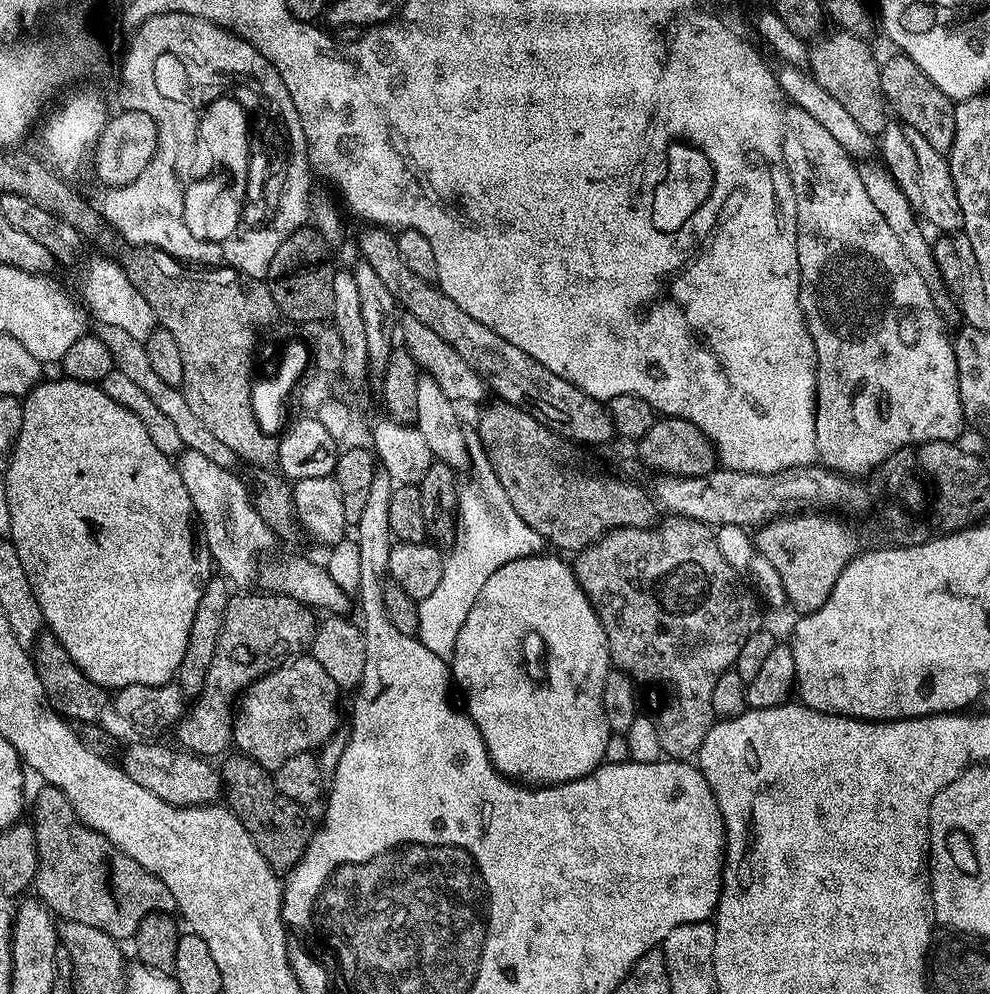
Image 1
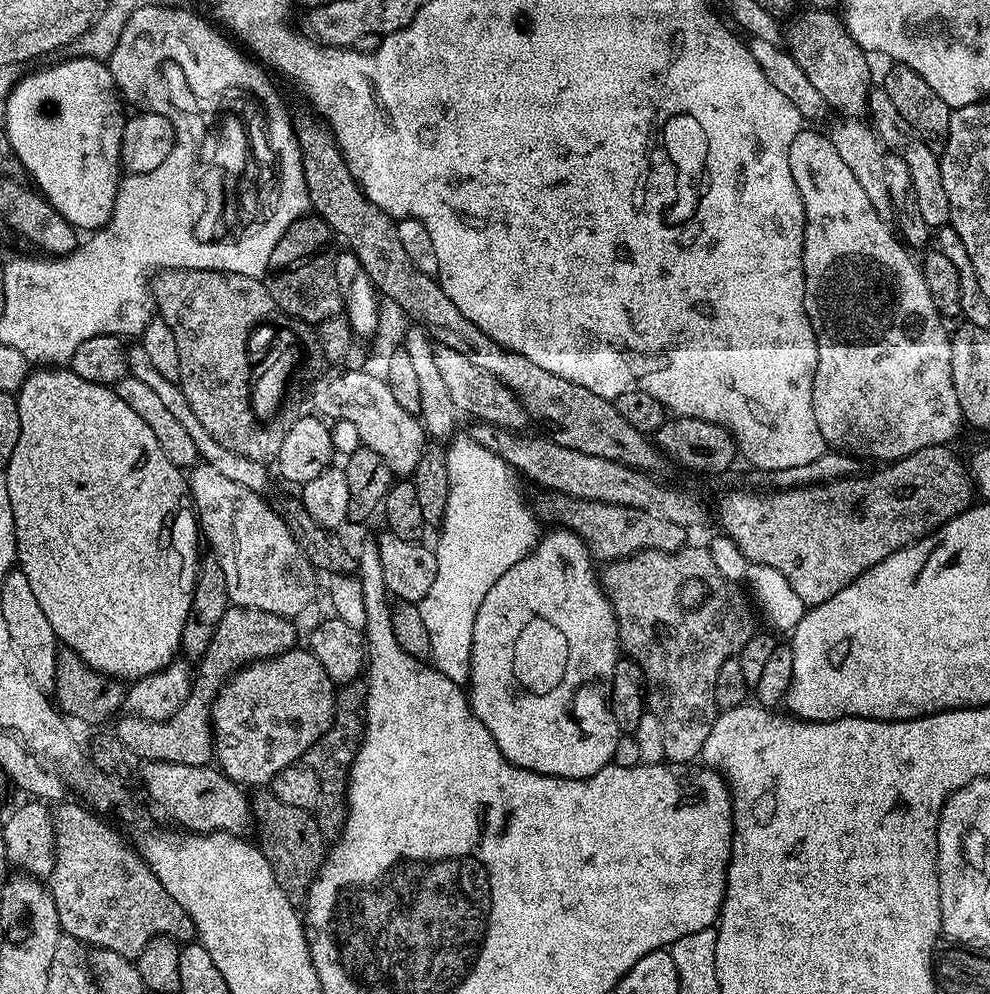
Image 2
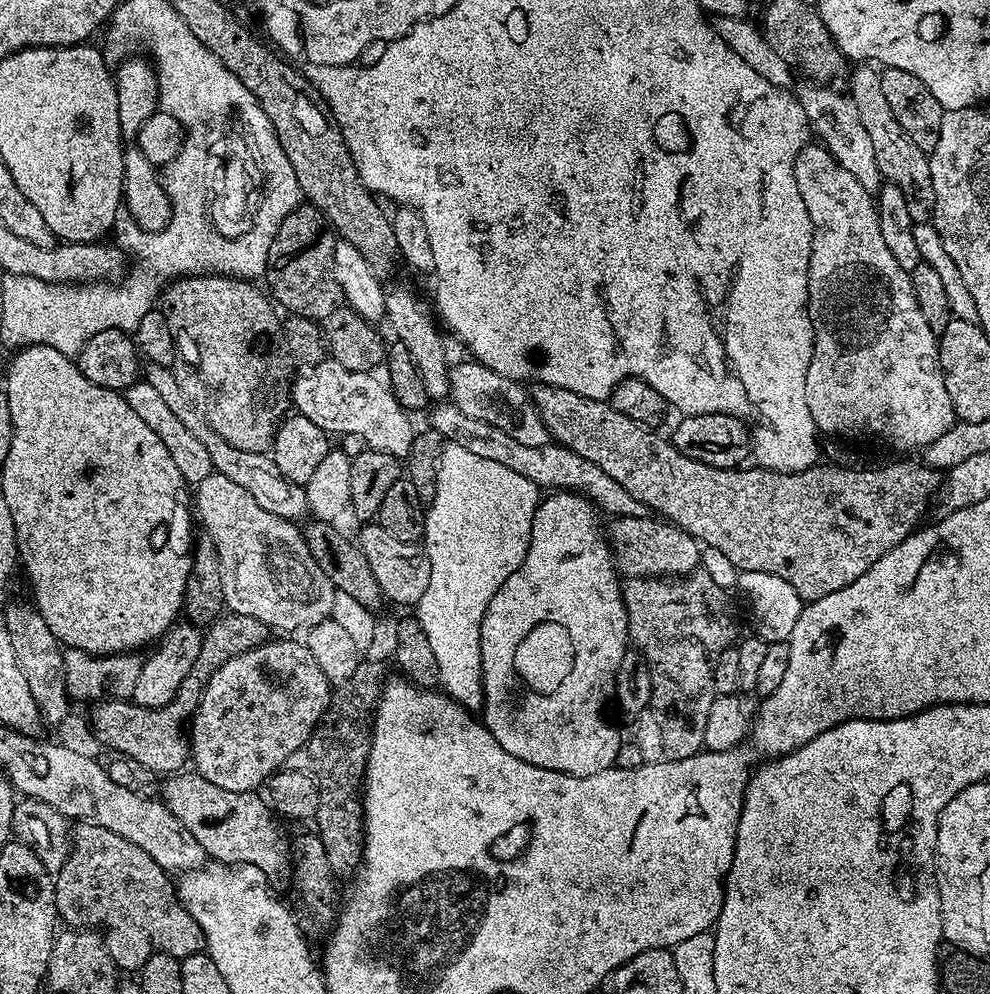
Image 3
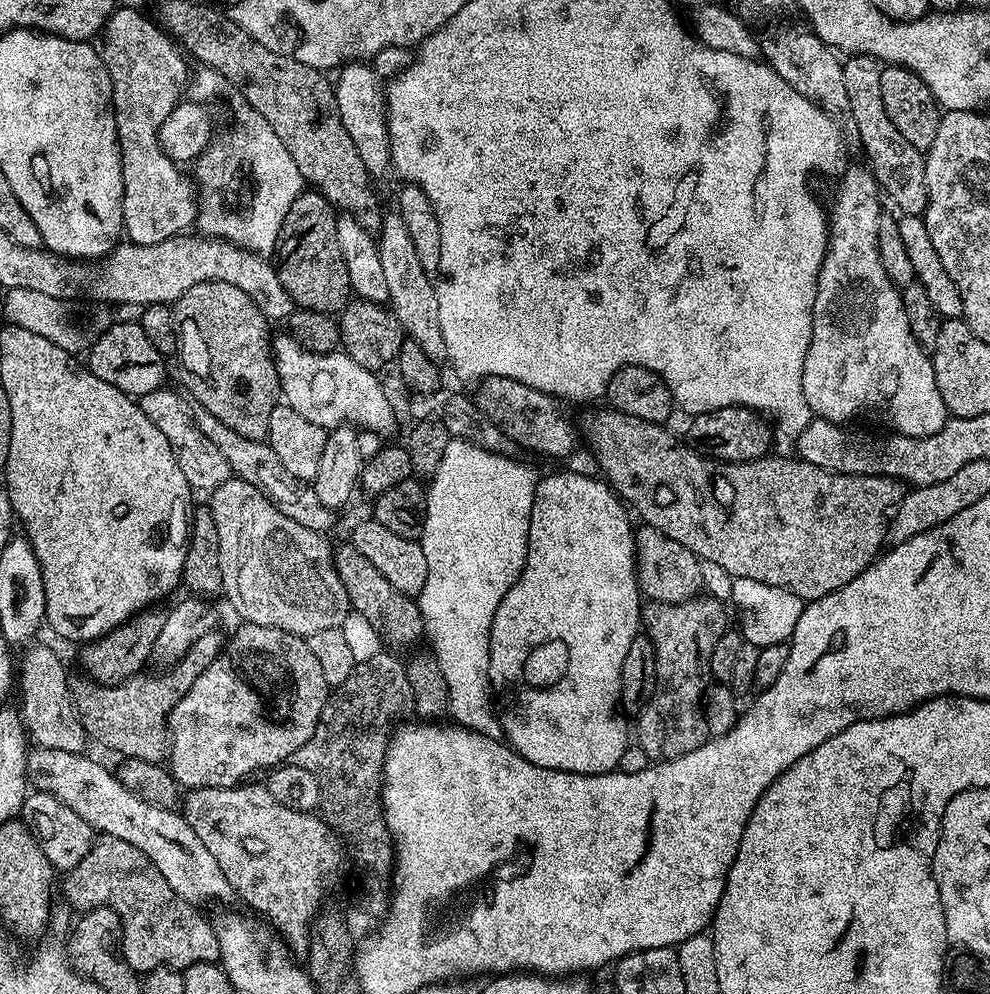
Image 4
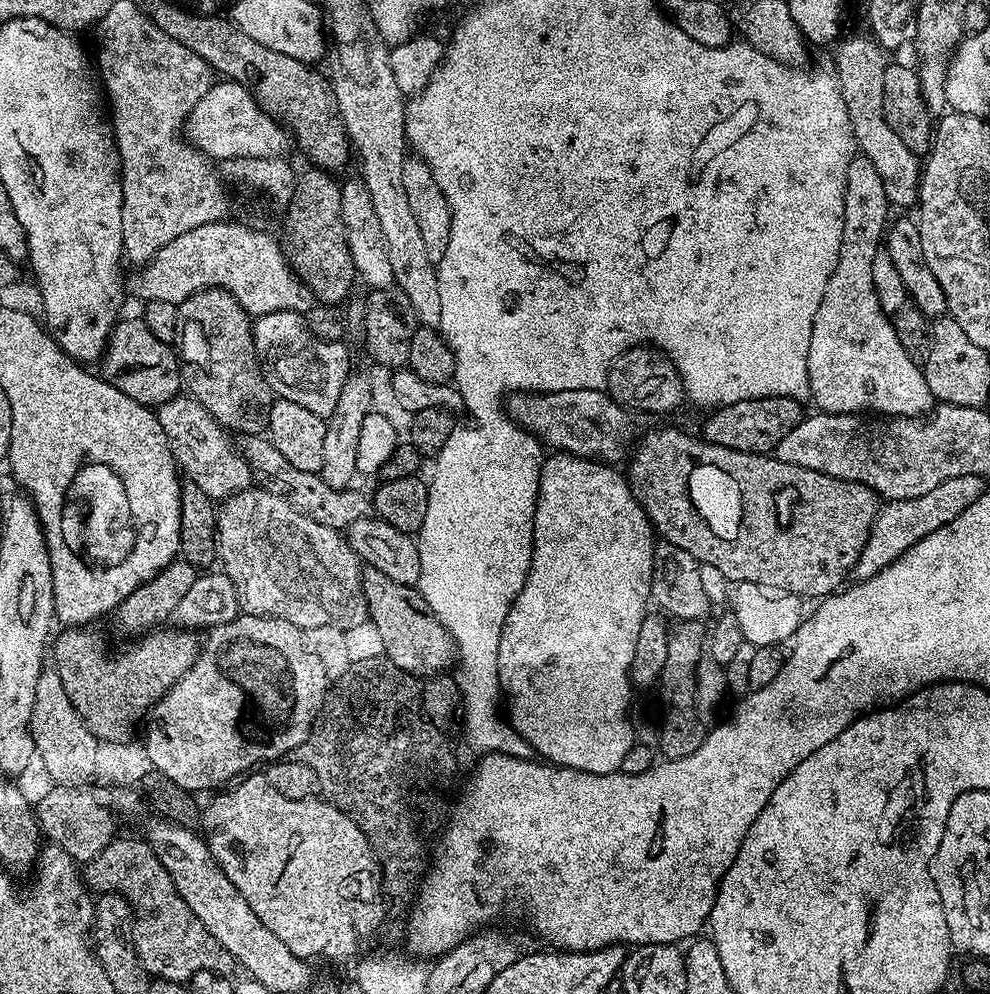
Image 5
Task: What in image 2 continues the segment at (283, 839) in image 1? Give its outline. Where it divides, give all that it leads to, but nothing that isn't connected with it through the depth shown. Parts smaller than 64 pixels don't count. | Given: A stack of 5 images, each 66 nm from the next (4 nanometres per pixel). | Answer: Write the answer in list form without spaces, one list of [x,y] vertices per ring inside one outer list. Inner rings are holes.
[[[265,792],[256,798],[254,796],[250,812],[253,823],[257,824],[256,830],[260,838],[258,847],[271,864],[275,882],[290,898],[292,905],[301,907],[307,899],[307,892],[320,866],[326,859],[326,838],[321,834],[315,815],[309,809],[279,802],[271,792]]]

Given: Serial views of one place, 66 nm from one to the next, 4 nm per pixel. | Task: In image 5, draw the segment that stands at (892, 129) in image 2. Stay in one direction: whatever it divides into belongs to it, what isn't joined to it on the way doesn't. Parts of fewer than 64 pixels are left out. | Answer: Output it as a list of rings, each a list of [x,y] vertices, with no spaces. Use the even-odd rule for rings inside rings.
[[[867,35],[846,36],[835,45],[834,71],[842,102],[846,102],[846,114],[850,114],[850,126],[857,149],[866,159],[874,162],[874,170],[878,170],[878,178],[882,178],[882,188],[886,190],[889,205],[908,208],[912,204],[913,207],[920,199],[922,164],[916,161],[919,160],[917,153],[906,150],[906,145],[886,122],[882,106],[882,77],[886,74],[889,61],[884,60],[885,49]]]

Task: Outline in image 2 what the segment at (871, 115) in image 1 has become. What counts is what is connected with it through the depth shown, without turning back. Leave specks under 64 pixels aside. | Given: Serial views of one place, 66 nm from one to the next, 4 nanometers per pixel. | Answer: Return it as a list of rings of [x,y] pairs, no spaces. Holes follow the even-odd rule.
[[[811,8],[805,11],[786,26],[784,42],[787,51],[832,110],[839,109],[842,111],[839,113],[848,118],[863,117],[872,87],[867,53],[850,38],[841,19],[833,11]]]

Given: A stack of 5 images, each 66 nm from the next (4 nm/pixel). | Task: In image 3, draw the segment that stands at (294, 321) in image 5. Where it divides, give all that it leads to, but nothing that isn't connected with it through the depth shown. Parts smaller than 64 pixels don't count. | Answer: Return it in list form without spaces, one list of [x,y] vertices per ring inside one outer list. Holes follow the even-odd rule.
[[[331,358],[305,367],[301,372],[304,373],[290,384],[290,400],[294,408],[296,404],[299,415],[310,418],[323,432],[359,434],[369,448],[407,457],[414,435],[413,417],[394,398],[383,379],[375,380],[372,372],[346,370],[346,366]]]

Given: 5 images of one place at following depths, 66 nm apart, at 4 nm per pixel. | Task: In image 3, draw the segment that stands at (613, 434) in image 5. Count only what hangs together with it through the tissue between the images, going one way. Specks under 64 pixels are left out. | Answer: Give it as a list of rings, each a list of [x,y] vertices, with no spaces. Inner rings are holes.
[[[468,358],[465,364],[453,363],[449,367],[448,391],[451,403],[456,404],[458,410],[471,414],[482,422],[490,422],[490,426],[498,426],[498,430],[510,434],[510,438],[515,438],[517,442],[526,446],[542,446],[549,443],[546,426],[534,406],[529,389],[521,381],[498,374],[485,364]]]

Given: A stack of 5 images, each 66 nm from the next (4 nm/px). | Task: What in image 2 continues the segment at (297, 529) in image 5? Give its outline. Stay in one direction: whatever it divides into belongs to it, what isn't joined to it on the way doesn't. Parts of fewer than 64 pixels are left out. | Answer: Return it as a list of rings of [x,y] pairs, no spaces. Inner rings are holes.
[[[197,463],[187,473],[192,507],[198,517],[198,528],[208,539],[211,555],[226,574],[228,599],[237,608],[262,610],[270,614],[297,618],[316,600],[317,569],[294,542],[279,511],[254,490],[225,478],[214,466]]]

